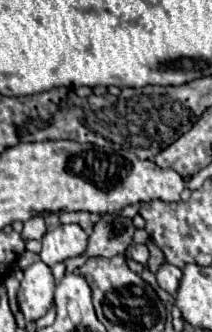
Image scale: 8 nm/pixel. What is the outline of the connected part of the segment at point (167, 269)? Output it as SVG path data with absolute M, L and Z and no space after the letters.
M162 264L156 272L156 278L158 278L158 284L170 292L172 296L176 296L176 290L178 290L178 284L180 284L180 278L182 278L182 270L172 266L172 264Z

